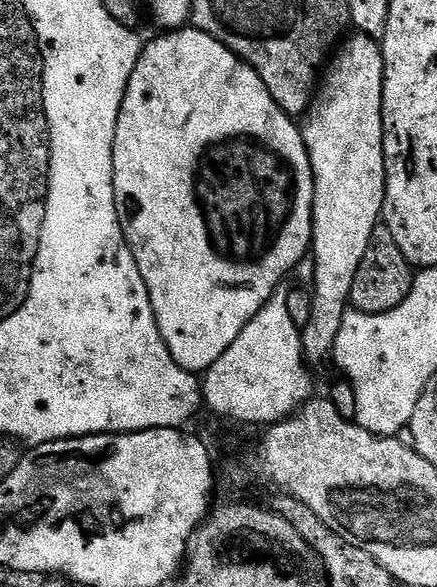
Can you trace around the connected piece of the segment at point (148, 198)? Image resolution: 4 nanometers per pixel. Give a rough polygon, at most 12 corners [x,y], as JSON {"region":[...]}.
{"region":[[202,29],[142,48],[113,182],[201,375],[307,257],[302,126]]}

